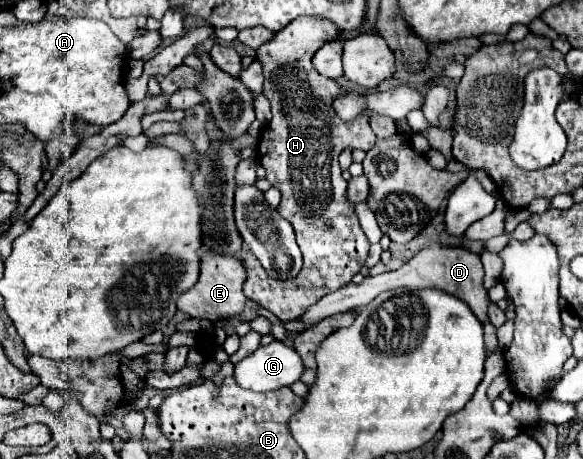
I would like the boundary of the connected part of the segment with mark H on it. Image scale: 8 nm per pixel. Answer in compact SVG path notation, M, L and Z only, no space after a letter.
M297 17L297 21L289 23L281 31L277 31L271 37L271 41L263 43L255 51L257 61L261 61L261 65L263 65L263 77L265 77L263 95L271 101L271 111L273 111L273 119L269 121L269 127L265 129L265 133L259 139L257 155L259 155L259 163L265 167L267 181L281 191L281 203L277 207L277 213L283 219L287 219L295 231L297 245L301 247L301 253L303 253L303 269L293 279L295 287L273 287L273 277L265 275L263 267L257 263L257 259L253 259L253 253L243 251L241 263L247 269L247 281L243 285L243 293L247 299L273 311L281 321L301 317L323 295L337 291L343 285L351 283L353 275L357 275L359 269L365 265L365 259L369 253L369 239L359 225L353 203L349 203L349 199L347 199L347 181L341 177L341 167L339 167L337 157L345 147L369 151L373 147L373 143L377 141L377 137L369 127L367 115L359 115L355 121L349 121L349 123L343 123L335 115L331 103L341 91L345 91L345 87L339 87L333 79L321 77L311 63L313 51L317 51L325 41L333 39L333 35L337 35L337 33L339 33L339 29L325 19Z

